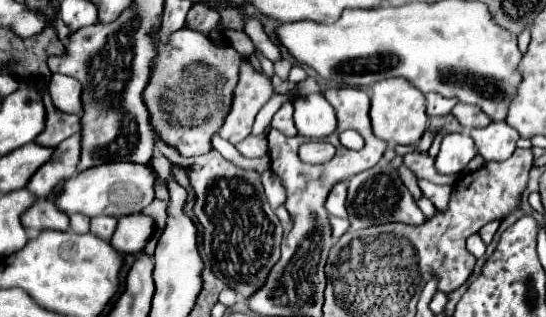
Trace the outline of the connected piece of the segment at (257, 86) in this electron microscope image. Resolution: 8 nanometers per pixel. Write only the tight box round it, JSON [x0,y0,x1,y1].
[219,63,272,144]

